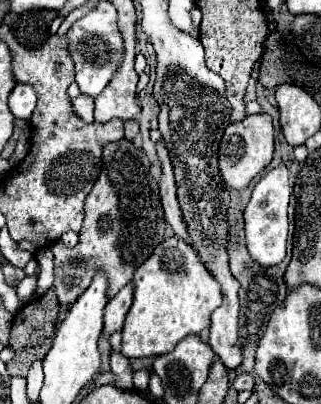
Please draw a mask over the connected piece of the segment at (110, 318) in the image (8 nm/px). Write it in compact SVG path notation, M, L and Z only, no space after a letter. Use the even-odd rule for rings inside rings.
M133 282L123 286L117 292L117 296L113 300L109 300L109 304L105 306L105 314L103 314L103 320L105 320L103 332L105 334L113 334L123 328L123 322L125 322L131 302L133 302Z

